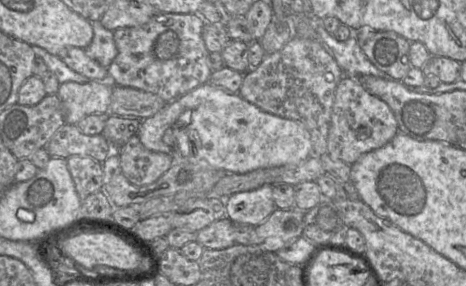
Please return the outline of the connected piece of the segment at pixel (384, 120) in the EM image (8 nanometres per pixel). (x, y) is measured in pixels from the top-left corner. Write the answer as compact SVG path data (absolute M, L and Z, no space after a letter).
M344 75L336 87L332 106L327 138L330 158L352 165L362 155L386 145L398 132L398 124L390 107L367 92L355 77Z

